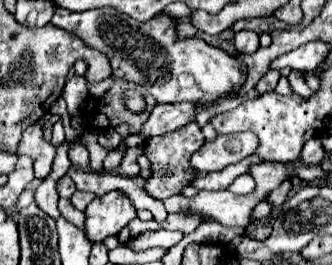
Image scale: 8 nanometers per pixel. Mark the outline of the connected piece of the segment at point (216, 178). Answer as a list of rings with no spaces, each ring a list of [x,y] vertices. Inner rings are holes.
[[[255,154],[247,156],[247,158],[241,160],[239,164],[235,166],[229,166],[229,168],[223,168],[221,172],[213,172],[213,174],[207,174],[207,176],[197,176],[191,186],[195,186],[197,190],[227,190],[227,186],[239,176],[239,174],[245,174],[249,172],[249,166],[251,164],[258,164],[262,160]]]

